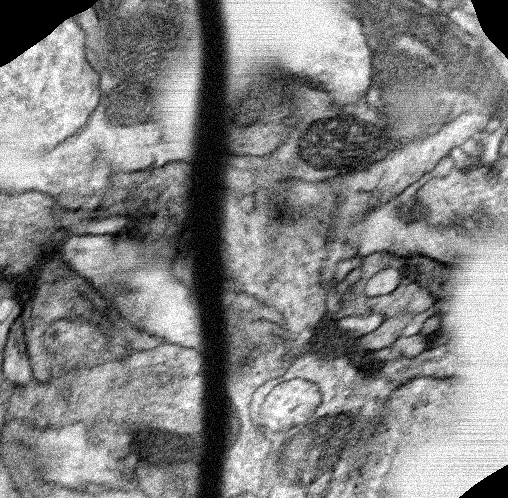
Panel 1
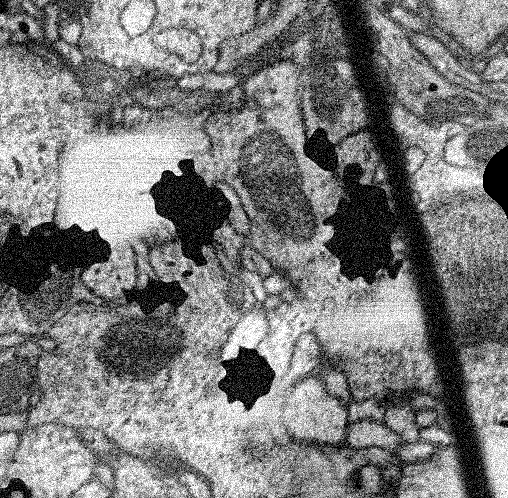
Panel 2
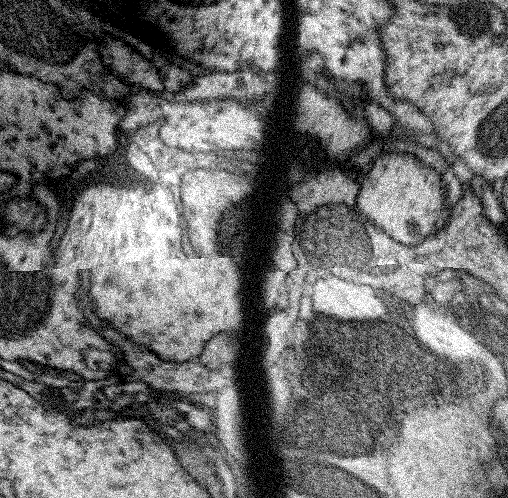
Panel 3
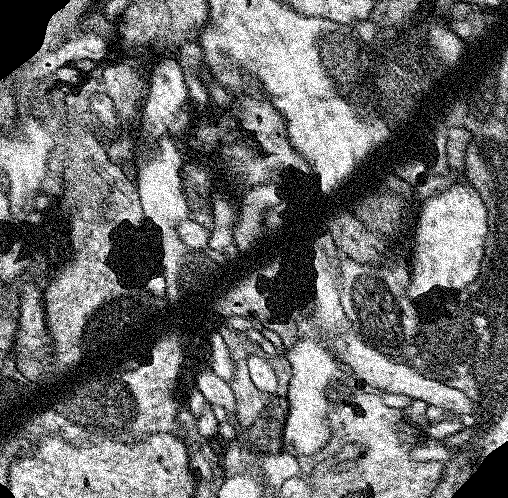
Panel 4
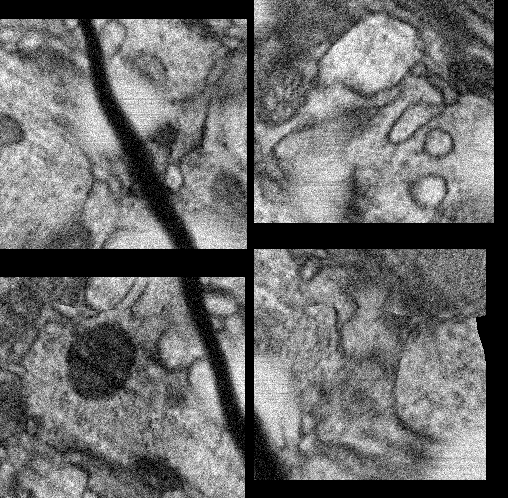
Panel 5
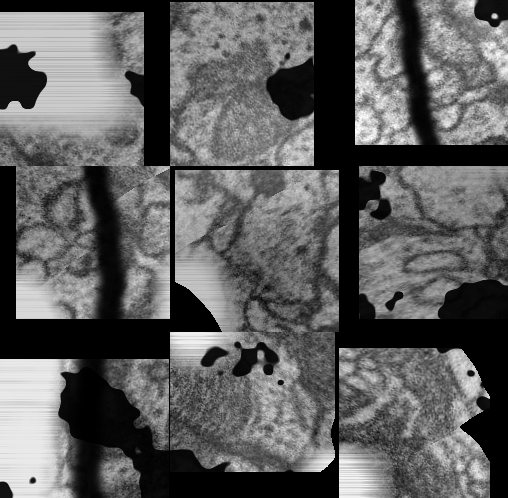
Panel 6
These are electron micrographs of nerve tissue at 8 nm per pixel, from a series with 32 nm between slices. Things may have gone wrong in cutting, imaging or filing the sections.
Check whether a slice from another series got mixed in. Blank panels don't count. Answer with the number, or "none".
3

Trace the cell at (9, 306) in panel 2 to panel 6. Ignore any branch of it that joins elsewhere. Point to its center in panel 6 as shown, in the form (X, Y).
(248, 128)

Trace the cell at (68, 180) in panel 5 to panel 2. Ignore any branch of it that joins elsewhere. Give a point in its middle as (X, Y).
(5, 189)

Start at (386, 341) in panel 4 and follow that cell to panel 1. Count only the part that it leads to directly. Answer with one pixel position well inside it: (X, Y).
(335, 141)

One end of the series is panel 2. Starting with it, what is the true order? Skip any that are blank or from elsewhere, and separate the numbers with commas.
2, 6, 5, 1, 4

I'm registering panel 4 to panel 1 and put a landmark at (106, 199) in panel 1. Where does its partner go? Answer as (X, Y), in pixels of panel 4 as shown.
(221, 67)

